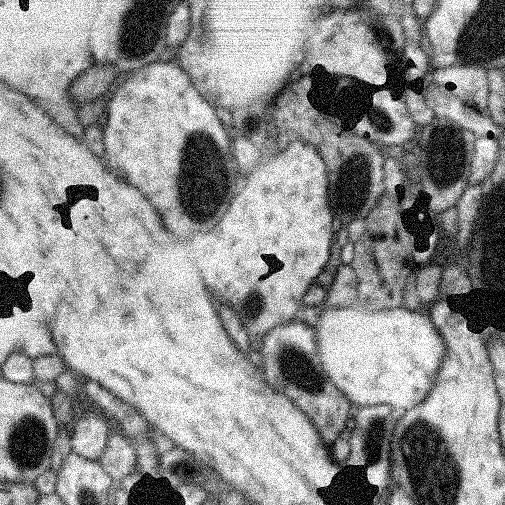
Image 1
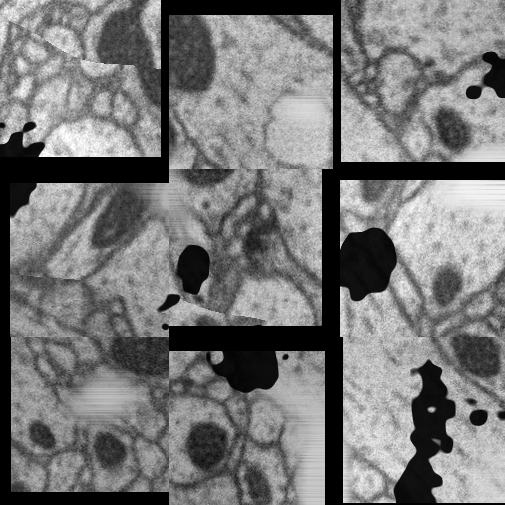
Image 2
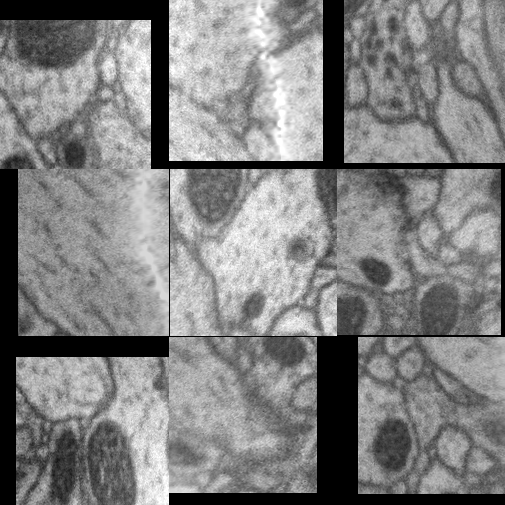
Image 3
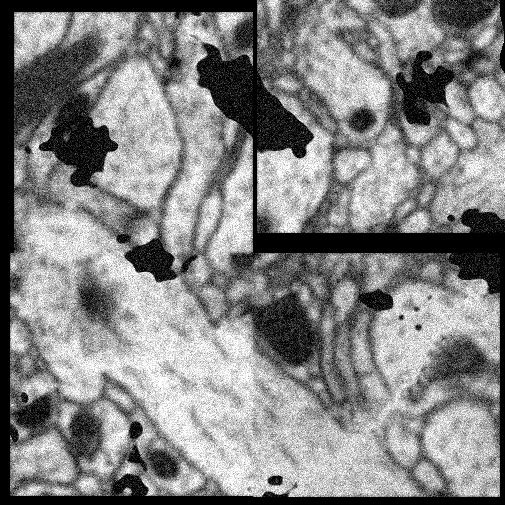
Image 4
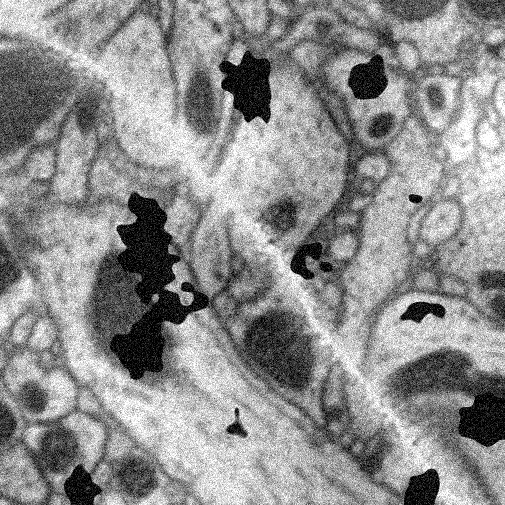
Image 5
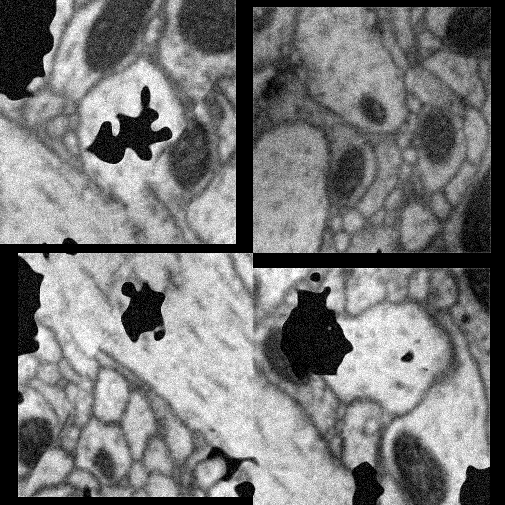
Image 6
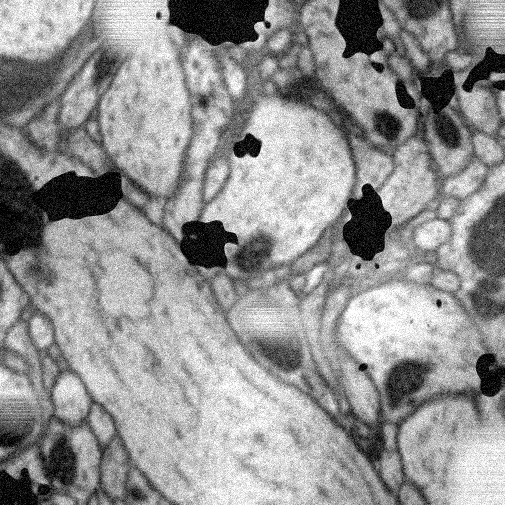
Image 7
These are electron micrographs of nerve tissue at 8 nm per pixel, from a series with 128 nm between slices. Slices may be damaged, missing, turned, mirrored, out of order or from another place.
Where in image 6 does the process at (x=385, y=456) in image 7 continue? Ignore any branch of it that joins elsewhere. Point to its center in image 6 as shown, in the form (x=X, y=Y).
(x=393, y=504)

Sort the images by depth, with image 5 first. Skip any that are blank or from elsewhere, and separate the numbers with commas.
5, 4, 7, 2, 6, 1, 3

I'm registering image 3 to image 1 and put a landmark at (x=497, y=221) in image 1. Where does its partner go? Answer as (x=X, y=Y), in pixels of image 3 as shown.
(x=491, y=14)

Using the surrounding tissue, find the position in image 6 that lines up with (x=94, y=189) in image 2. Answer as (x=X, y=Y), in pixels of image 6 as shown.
(x=74, y=18)

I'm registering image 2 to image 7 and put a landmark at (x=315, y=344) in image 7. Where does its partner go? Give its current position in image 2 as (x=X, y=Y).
(x=352, y=16)

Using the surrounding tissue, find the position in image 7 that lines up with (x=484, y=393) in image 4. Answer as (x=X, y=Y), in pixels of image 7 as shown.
(x=456, y=401)

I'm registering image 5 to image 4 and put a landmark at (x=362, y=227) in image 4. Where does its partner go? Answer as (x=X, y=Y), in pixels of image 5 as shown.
(x=377, y=234)

